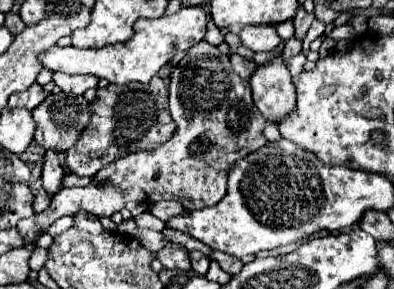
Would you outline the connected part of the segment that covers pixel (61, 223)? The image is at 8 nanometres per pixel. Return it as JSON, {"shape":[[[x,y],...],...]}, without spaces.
{"shape":[[[66,216],[66,218],[58,218],[46,232],[50,234],[50,236],[56,236],[58,232],[64,232],[64,230],[68,230],[70,226],[74,224],[74,218],[72,216]]]}

